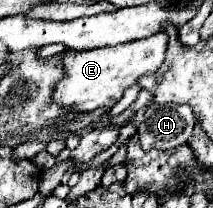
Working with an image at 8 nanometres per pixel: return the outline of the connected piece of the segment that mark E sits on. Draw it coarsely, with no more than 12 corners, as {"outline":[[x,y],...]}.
{"outline":[[158,32],[112,48],[62,52],[52,102],[114,106],[164,62]]}

